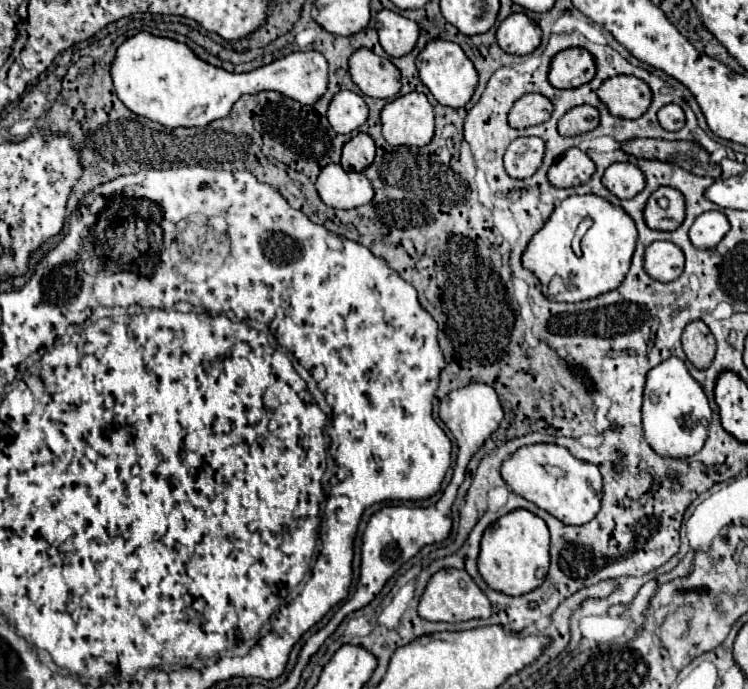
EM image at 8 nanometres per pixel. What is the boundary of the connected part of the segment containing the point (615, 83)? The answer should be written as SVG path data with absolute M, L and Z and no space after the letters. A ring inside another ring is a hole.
M614 76L606 80L598 96L608 106L610 114L620 118L640 118L652 102L648 84L636 76Z

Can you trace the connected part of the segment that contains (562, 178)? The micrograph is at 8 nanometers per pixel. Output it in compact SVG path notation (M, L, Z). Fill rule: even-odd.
M570 148L550 166L548 178L550 184L558 188L574 188L588 182L594 172L596 166L590 160L590 156L580 148Z

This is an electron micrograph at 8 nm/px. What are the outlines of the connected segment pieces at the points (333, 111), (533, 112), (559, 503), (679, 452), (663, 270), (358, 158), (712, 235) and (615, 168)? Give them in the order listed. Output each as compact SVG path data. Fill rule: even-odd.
M340 90L328 108L328 120L338 134L350 134L368 120L368 106L362 96Z
M524 94L518 102L514 102L508 114L508 122L514 128L528 128L546 122L552 110L554 106L544 94Z
M534 444L524 446L514 452L502 464L504 482L520 496L546 510L560 522L568 526L588 524L598 512L602 504L602 474L596 466L574 458L566 448L558 444ZM556 470L562 470L564 476L556 476Z
M668 358L650 370L644 388L642 424L644 436L650 448L664 458L688 458L702 450L708 438L708 424L712 410L700 384L690 376L686 364L680 358Z
M654 242L646 248L644 268L658 282L672 282L684 270L684 254L674 242Z
M356 134L342 148L342 168L362 172L372 164L374 156L376 156L374 140L368 134Z
M712 210L712 212L704 212L700 214L692 228L690 228L690 240L694 246L706 250L706 248L714 248L730 230L730 222L724 216L724 212L720 210Z
M616 162L604 172L602 184L612 194L624 200L624 198L634 198L638 192L642 192L646 186L646 180L638 166L630 162Z

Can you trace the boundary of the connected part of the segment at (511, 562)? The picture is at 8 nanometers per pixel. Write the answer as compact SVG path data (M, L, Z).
M514 510L502 516L484 532L480 544L478 570L492 590L508 596L522 596L536 590L544 582L544 576L548 574L550 566L548 548L550 548L548 526L528 510Z

